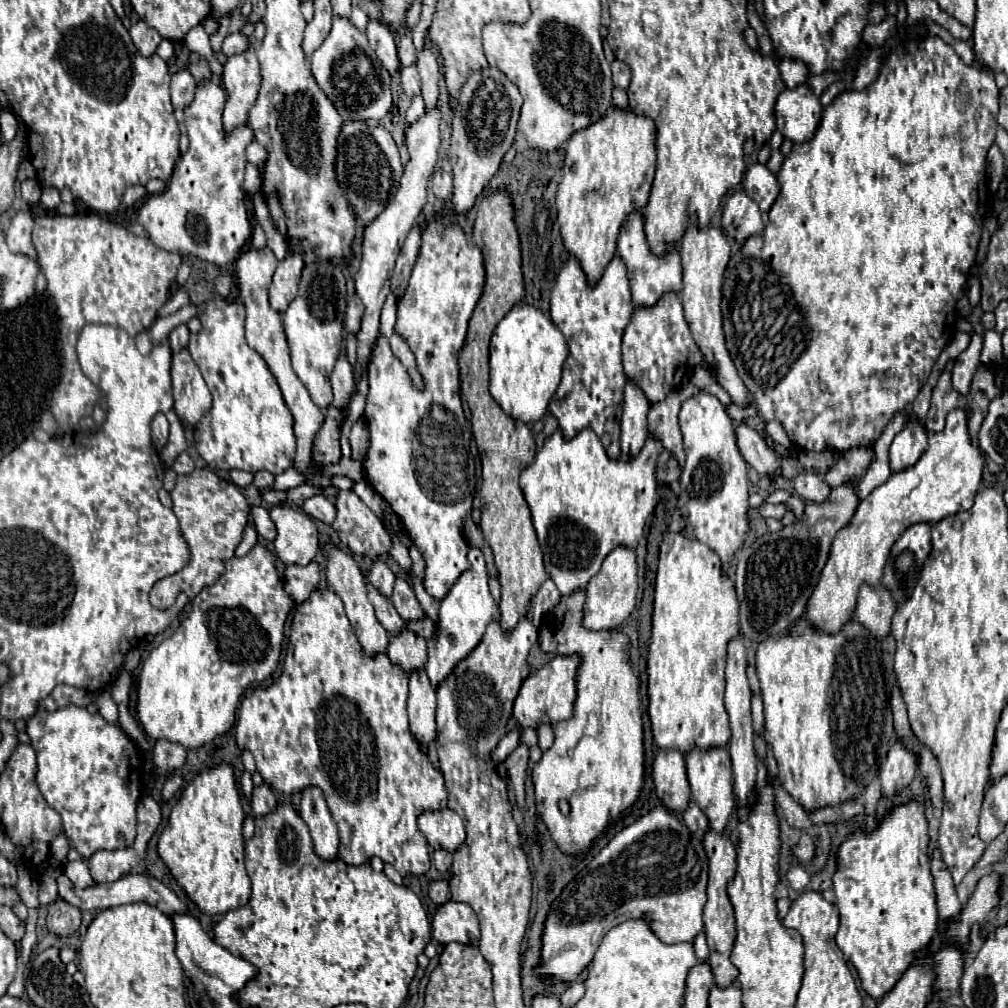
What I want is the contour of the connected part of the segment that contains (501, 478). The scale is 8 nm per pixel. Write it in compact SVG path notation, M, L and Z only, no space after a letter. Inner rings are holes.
M502 189L482 199L478 205L478 215L474 223L474 243L484 255L486 285L482 297L468 321L468 335L464 347L460 349L460 387L466 403L472 411L472 433L482 459L482 519L480 529L486 543L492 547L494 565L498 569L498 579L502 587L500 595L500 625L502 631L510 633L520 619L528 617L532 611L532 599L540 585L548 579L542 563L542 551L536 539L532 517L524 501L522 489L518 485L520 471L526 469L536 455L536 444L532 431L522 423L510 419L500 405L488 393L488 345L496 323L524 297L524 279L520 267L520 241L514 225L514 207L510 195Z

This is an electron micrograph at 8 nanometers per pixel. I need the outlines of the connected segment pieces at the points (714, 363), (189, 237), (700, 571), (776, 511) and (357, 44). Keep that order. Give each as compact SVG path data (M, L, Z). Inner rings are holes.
M692 217L688 231L680 243L680 255L682 255L682 269L684 269L684 291L682 291L682 305L684 305L684 317L690 325L692 337L696 345L702 351L704 365L712 367L712 373L716 375L716 381L728 391L732 403L738 407L748 407L748 389L744 387L742 379L736 373L736 367L730 359L730 353L724 343L724 331L722 331L722 313L720 313L720 299L722 299L722 279L724 269L730 259L730 241L728 237L716 229L696 227L696 217Z
M214 83L198 85L194 101L184 109L190 137L188 153L178 159L166 191L146 199L146 213L142 209L132 211L132 221L144 225L150 241L158 247L220 267L230 265L240 255L242 245L252 233L242 183L246 165L244 151L254 141L254 133L242 125L226 137L222 127L224 99L224 87Z
M666 533L660 543L660 561L658 561L658 573L656 573L656 587L654 587L654 602L652 613L652 630L650 647L648 647L648 715L652 723L652 735L654 743L660 749L678 749L682 753L688 753L692 747L698 747L700 751L712 749L712 747L724 747L730 741L730 725L728 725L728 713L724 709L724 667L726 667L726 645L732 635L738 635L738 599L734 591L732 579L722 575L722 563L716 551L712 551L708 545L700 541L690 541L682 537L680 533Z
M768 503L768 505L762 507L762 515L764 515L764 517L778 517L778 515L788 513L788 511L790 511L790 509L788 509L786 503L780 503L780 505L772 505L772 503Z
M338 17L324 43L310 55L312 77L332 101L344 121L380 121L392 107L390 75L380 67L376 53L368 47L366 33L358 31L348 19Z

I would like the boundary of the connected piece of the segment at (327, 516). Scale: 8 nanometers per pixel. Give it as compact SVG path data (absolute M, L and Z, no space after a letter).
M314 495L314 497L306 499L302 505L302 511L328 525L336 519L336 507L326 495Z

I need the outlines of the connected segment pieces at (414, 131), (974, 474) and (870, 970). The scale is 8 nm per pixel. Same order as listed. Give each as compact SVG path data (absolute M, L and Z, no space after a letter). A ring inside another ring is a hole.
M438 107L426 109L424 115L406 129L406 147L410 153L410 163L404 169L398 193L394 195L392 203L388 203L388 207L362 231L362 261L360 261L360 271L356 273L356 293L362 299L366 311L362 319L362 329L358 333L356 379L360 377L362 367L368 363L368 355L378 335L380 309L386 295L390 293L390 277L392 277L394 261L400 253L400 243L404 241L406 233L416 225L416 219L426 203L426 185L434 171L434 165L438 159L438 147L440 147L440 109Z
M954 409L946 419L946 429L928 437L928 451L914 467L890 475L884 485L876 487L858 503L850 523L836 533L830 557L808 599L804 619L808 619L812 627L822 629L824 633L836 633L852 619L860 585L866 583L876 587L880 583L892 545L910 525L922 521L936 523L972 507L982 479L984 457L968 439L966 419L968 415L964 409Z
M920 801L894 807L874 833L852 833L838 851L838 871L832 877L836 891L836 907L840 911L840 929L836 943L840 951L856 967L862 989L880 999L898 983L904 971L916 961L916 953L926 953L938 933L936 893L928 859L928 821Z

